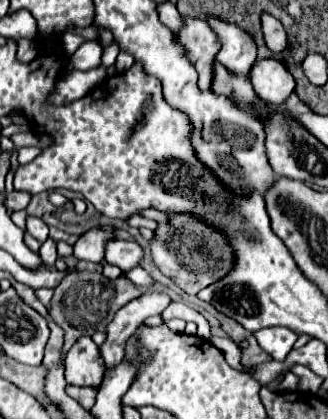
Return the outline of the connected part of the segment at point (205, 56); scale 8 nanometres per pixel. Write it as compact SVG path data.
M183 16L183 24L183 30L179 28L179 34L175 34L175 38L179 44L183 44L187 60L191 60L191 66L199 72L199 90L209 90L219 40L215 32L197 18Z

